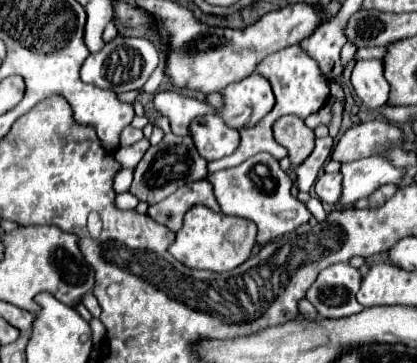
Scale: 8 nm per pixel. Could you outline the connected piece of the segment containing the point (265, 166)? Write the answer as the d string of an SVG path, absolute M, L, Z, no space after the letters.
M257 153L237 167L209 173L207 179L215 187L217 201L225 215L245 217L259 227L257 245L265 245L273 239L279 239L313 217L311 211L305 207L305 203L301 203L291 195L293 181L279 167L279 161L273 159L269 153Z

